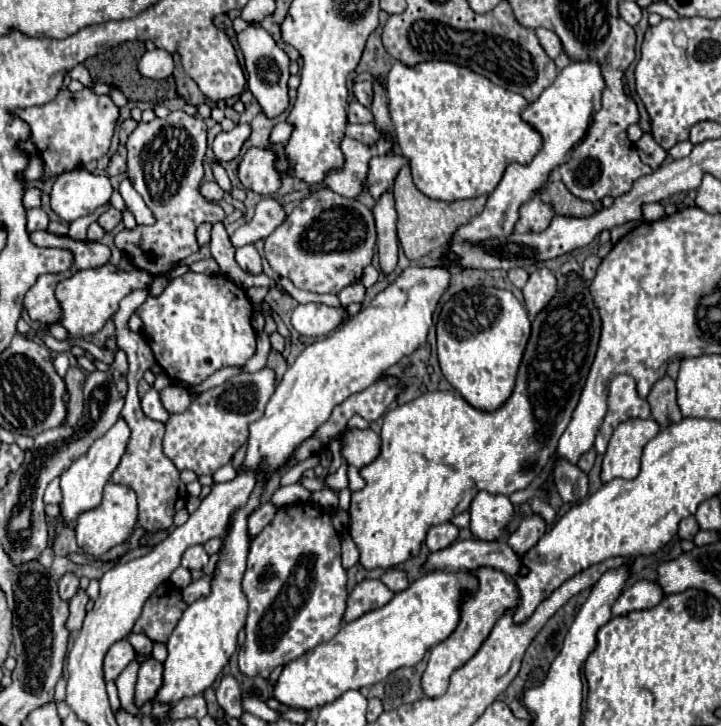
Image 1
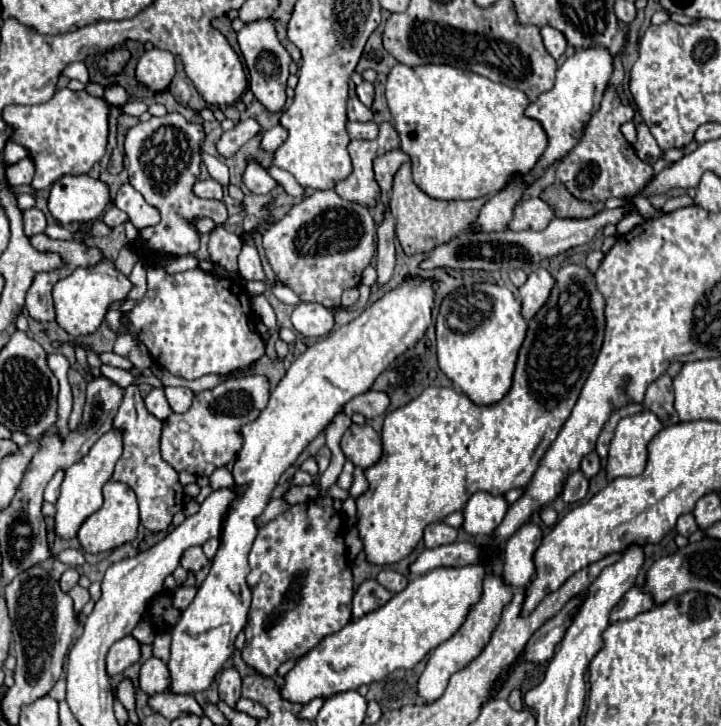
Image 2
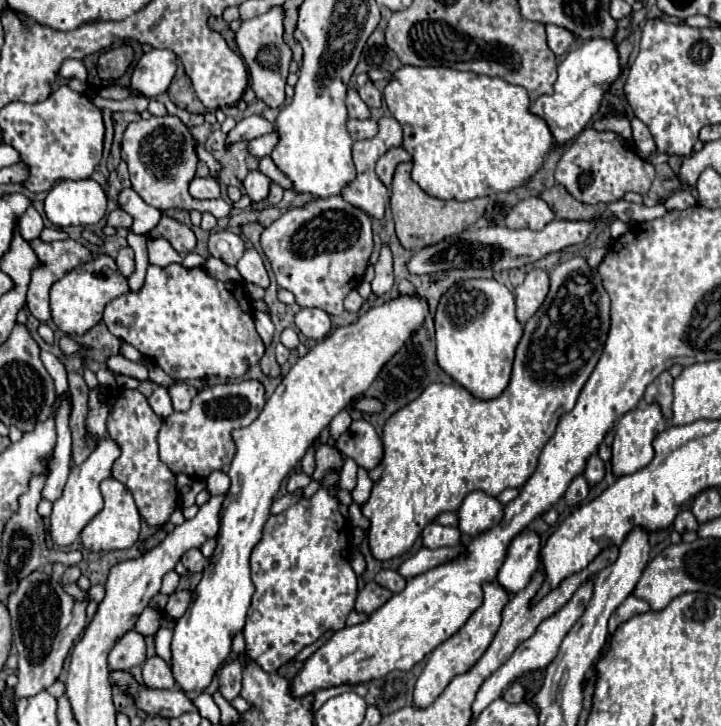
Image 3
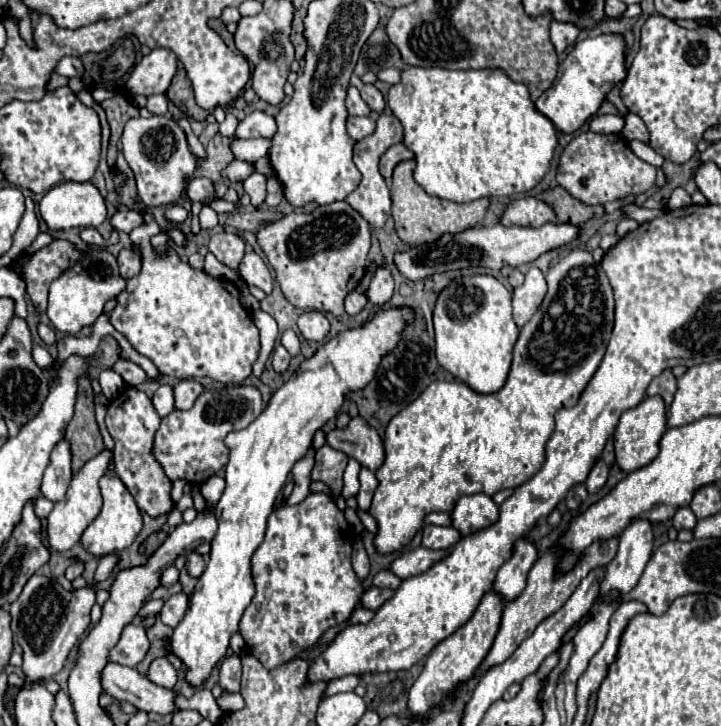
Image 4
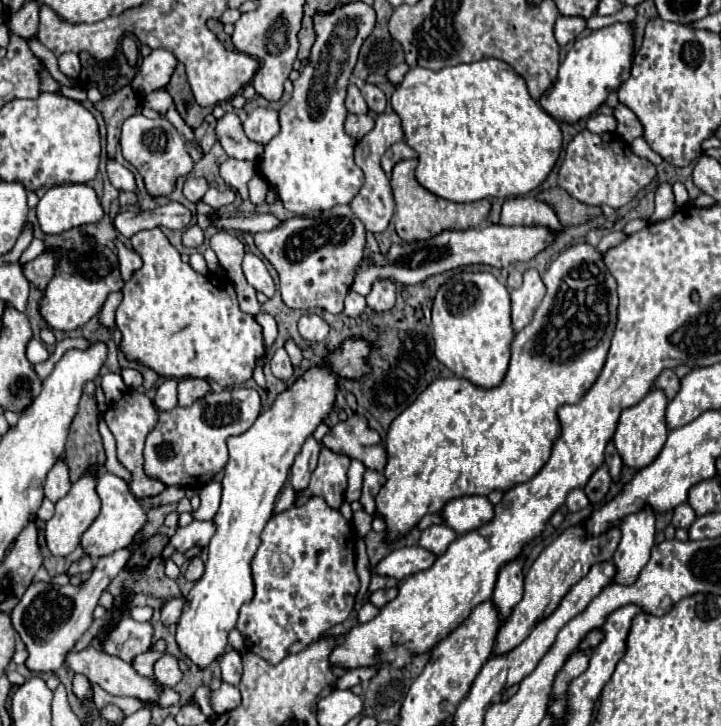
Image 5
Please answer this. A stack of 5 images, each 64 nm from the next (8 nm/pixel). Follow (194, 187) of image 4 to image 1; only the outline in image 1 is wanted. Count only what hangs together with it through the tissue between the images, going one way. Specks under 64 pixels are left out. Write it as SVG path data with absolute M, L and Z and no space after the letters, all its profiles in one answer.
M204 182L204 184L200 186L200 194L202 194L204 198L208 198L208 200L220 202L222 196L224 196L224 190L222 190L216 182Z

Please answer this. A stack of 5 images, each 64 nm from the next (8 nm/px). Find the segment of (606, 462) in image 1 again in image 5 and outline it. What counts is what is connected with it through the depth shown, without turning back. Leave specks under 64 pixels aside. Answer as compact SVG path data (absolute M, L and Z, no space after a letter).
M654 388L646 394L646 398L642 402L638 402L636 406L622 412L622 416L618 420L616 434L614 434L614 444L616 444L616 450L622 456L626 466L644 468L660 454L660 450L666 442L666 436L668 436L668 428L664 422L666 404L668 404L666 394L660 388Z

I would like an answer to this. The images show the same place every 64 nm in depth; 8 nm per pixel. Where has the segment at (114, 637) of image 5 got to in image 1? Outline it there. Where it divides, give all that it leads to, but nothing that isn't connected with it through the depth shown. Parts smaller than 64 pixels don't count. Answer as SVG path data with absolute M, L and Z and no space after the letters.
M124 638L120 642L116 642L114 646L110 646L106 658L104 658L104 678L106 682L116 680L118 674L136 658L136 650L132 648L132 644Z

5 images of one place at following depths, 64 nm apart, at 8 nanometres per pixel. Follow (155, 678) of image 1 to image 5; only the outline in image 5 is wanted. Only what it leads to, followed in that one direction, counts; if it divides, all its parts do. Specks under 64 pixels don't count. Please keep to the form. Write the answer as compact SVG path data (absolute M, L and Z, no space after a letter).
M164 654L158 662L156 662L156 680L160 680L162 686L176 686L182 680L182 670L178 666L178 658L172 654Z

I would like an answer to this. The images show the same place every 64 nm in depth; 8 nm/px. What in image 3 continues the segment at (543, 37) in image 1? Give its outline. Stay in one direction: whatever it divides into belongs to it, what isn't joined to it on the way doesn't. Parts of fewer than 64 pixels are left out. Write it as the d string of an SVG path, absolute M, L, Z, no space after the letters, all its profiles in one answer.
M546 24L546 34L548 34L548 46L556 56L562 56L576 40L570 30L562 26L554 26L554 24Z

